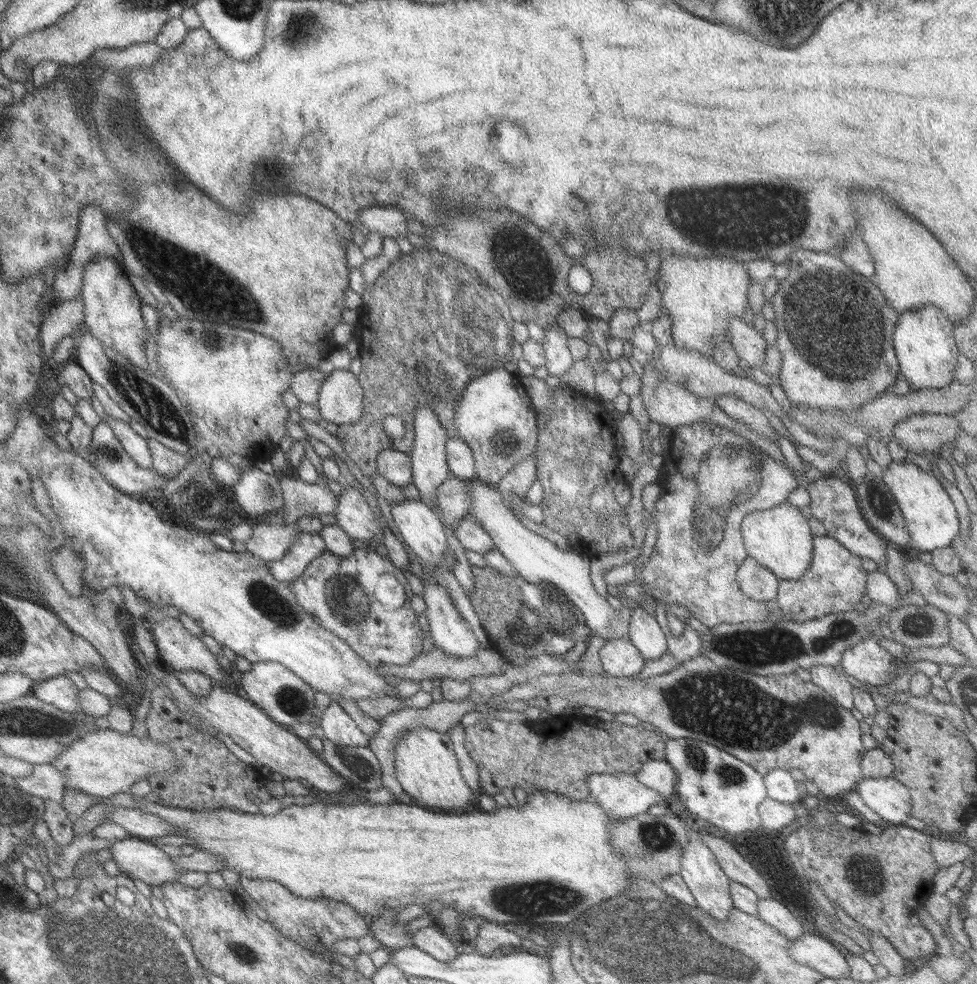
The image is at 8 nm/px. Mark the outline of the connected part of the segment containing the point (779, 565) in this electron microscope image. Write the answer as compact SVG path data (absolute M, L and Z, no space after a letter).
M785 501L765 510L750 512L742 518L739 529L746 556L753 558L778 579L795 580L806 572L811 562L813 536L807 518L803 518L791 503Z

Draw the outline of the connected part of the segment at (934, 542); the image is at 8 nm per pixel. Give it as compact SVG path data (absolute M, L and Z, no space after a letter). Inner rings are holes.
M892 461L882 468L883 484L888 488L893 502L899 508L905 528L907 528L906 553L931 552L950 544L959 533L958 516L954 506L939 480L930 472L923 472L918 466L907 461Z

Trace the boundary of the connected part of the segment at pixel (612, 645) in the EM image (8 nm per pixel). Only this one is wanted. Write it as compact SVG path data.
M613 638L604 641L598 649L601 670L614 677L631 677L637 674L644 658L626 638Z

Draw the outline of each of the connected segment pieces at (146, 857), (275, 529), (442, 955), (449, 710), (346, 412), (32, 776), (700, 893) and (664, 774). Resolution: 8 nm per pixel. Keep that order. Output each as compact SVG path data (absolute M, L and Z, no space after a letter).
M127 836L124 840L111 842L108 849L111 853L111 859L117 865L121 875L125 875L131 880L135 878L150 888L176 882L175 878L181 873L179 865L159 849L159 844L149 843L147 840Z
M251 522L251 535L244 541L245 553L265 563L278 560L299 533L295 524Z
M436 925L421 928L411 934L411 946L431 955L439 962L449 962L458 954L457 949Z
M520 683L509 686L505 692L501 692L498 696L485 698L473 691L470 691L469 694L465 694L465 696L463 696L463 700L459 700L459 702L457 702L457 700L453 702L453 700L445 700L445 698L442 698L438 701L431 701L431 703L424 708L403 706L399 710L386 713L379 722L379 729L377 729L376 734L368 738L368 744L366 747L370 750L372 756L379 764L381 787L393 796L393 801L389 803L399 802L399 797L403 794L402 789L394 776L394 745L398 744L399 740L403 739L403 735L405 735L409 729L423 727L447 735L450 730L458 724L461 716L467 712L471 712L471 710L485 710L488 706L493 707L499 703L511 702L513 700L524 700L529 702L531 699L536 698L536 696L539 695L548 699L548 697L545 696L543 692L539 692L537 688L533 688L533 686L529 686L529 684Z
M333 370L323 379L314 407L324 423L354 424L362 412L363 390L348 370Z
M50 764L32 766L32 772L25 777L13 779L14 786L27 795L40 799L61 803L65 788L62 777Z
M692 826L685 828L686 838L689 843L687 847L681 851L681 860L679 861L679 876L688 892L694 899L694 907L706 912L709 916L717 920L723 920L731 912L733 908L729 897L729 886L731 880L723 874L723 871L716 863L713 853L703 845L699 832L693 829Z
M664 760L646 761L640 770L634 774L634 778L652 792L665 799L665 802L673 802L676 773Z

